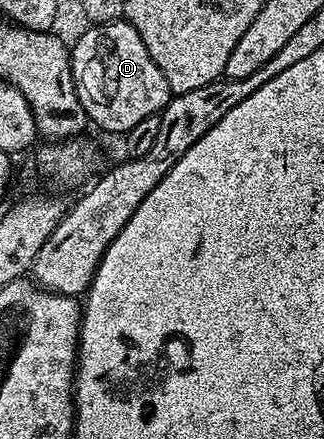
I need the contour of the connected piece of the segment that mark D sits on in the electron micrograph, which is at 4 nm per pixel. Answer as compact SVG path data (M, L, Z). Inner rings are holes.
M126 20L110 22L104 26L94 24L70 47L71 71L75 91L81 100L81 108L92 123L96 122L111 134L126 135L133 124L141 124L145 116L153 116L164 110L173 95L161 68L153 64L149 48L137 36Z

